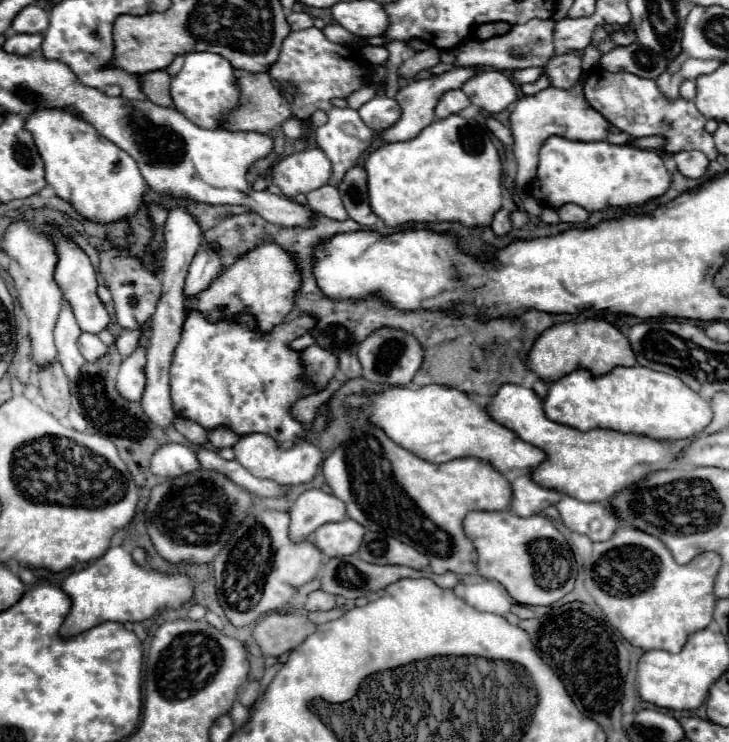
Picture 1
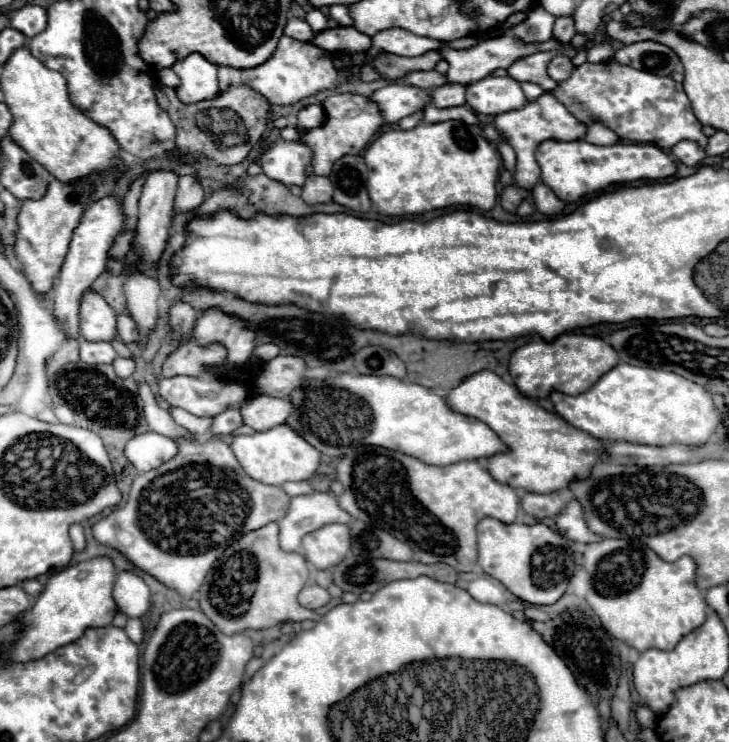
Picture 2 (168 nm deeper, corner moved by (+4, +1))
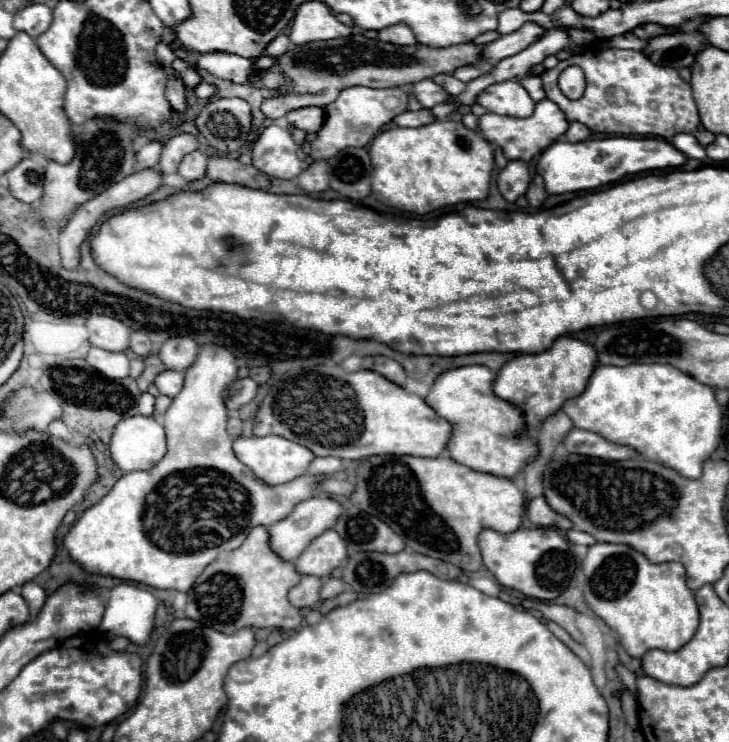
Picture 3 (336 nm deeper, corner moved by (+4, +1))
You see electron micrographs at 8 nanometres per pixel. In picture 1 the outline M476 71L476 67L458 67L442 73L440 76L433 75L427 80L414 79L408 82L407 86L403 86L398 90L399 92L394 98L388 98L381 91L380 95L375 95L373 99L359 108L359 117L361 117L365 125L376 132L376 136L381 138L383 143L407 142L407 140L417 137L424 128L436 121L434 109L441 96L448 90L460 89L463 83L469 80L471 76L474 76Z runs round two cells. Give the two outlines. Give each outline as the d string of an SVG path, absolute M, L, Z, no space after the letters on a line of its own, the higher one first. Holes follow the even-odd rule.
M458 67L454 70L447 71L439 75L433 75L427 80L413 80L408 82L407 86L403 86L397 96L394 97L394 100L399 103L400 117L393 126L387 128L379 133L376 133L376 136L381 138L383 143L392 143L392 142L407 142L407 140L412 140L427 128L429 124L432 124L433 121L436 121L436 116L434 116L435 105L440 100L441 96L448 92L448 90L460 89L471 76L474 76L477 68L469 67Z
M381 91L380 95L375 95L369 102L363 104L358 113L365 125L379 133L399 120L399 103Z

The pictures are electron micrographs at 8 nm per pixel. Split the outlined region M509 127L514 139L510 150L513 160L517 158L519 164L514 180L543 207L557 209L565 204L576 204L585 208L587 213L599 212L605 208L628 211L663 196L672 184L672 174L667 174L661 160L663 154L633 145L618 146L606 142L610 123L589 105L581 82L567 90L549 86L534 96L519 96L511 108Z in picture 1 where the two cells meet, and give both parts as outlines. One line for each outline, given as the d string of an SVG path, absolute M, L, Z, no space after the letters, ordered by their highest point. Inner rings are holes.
M580 82L567 90L549 86L534 96L519 96L511 108L509 127L514 139L510 150L513 153L513 160L517 158L519 164L517 174L514 173L514 180L525 188L537 173L539 151L545 141L553 136L578 142L606 141L610 123L589 105Z
M553 136L544 142L538 156L537 173L524 191L543 207L560 208L576 204L587 213L605 208L622 208L626 211L643 206L659 198L672 184L671 172L667 174L663 154L633 145L618 146L606 141L578 142Z

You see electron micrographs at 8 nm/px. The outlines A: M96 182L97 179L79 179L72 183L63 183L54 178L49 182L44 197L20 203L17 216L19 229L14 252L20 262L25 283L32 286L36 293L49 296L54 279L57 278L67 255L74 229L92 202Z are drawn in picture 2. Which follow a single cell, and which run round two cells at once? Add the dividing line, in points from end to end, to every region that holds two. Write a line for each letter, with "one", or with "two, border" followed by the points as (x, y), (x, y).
A: one

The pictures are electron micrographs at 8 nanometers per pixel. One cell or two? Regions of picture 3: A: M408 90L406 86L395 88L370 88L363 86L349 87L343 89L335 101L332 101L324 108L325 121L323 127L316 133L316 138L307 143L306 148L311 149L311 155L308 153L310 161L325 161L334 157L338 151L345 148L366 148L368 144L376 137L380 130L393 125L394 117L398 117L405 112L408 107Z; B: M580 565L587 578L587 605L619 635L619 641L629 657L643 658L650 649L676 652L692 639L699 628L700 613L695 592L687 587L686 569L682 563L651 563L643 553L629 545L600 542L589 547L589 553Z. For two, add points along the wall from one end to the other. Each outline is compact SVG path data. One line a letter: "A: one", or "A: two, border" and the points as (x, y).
A: one
B: one

